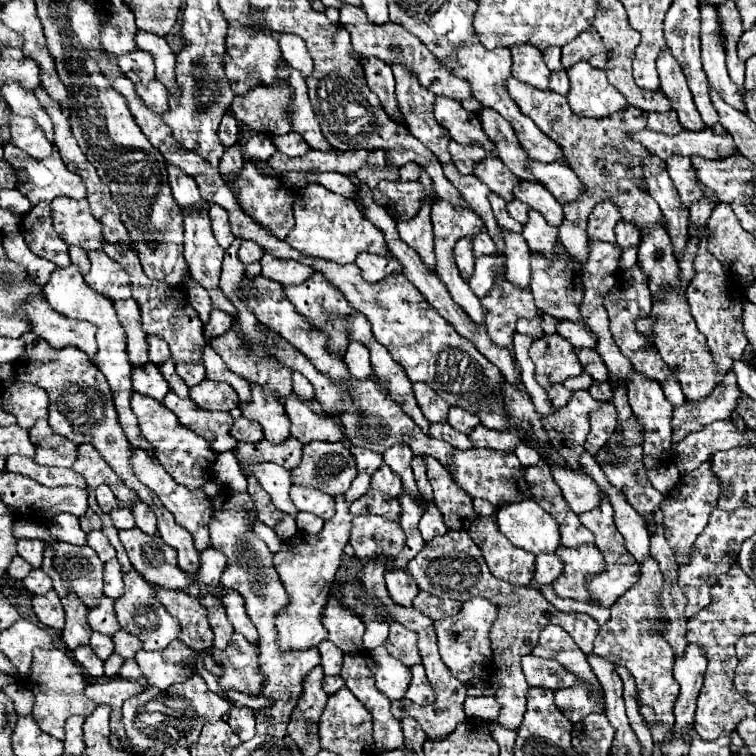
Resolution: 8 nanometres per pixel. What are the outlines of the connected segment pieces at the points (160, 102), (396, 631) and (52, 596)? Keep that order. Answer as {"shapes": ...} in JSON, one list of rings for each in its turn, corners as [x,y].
{"shapes":[[[[152,80],[152,84],[146,84],[146,86],[138,84],[136,92],[144,100],[146,108],[150,108],[156,114],[162,114],[162,112],[166,112],[170,108],[168,106],[168,90],[158,80]]],[[[392,622],[390,624],[390,634],[388,634],[386,642],[384,642],[384,648],[394,658],[398,658],[404,666],[410,668],[410,666],[416,666],[416,664],[422,662],[416,642],[418,642],[416,632],[408,630],[408,628],[402,628],[398,622]]],[[[48,592],[42,596],[34,596],[32,600],[32,610],[38,616],[38,620],[54,630],[64,628],[64,610],[60,604],[60,598],[56,592]]]]}

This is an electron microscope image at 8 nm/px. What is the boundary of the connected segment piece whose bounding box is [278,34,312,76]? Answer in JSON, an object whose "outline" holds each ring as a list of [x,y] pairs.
{"outline":[[[280,34],[278,42],[286,50],[288,64],[292,64],[292,68],[300,70],[304,76],[310,76],[312,60],[310,60],[310,54],[306,50],[304,40],[300,36],[294,36],[294,34]]]}

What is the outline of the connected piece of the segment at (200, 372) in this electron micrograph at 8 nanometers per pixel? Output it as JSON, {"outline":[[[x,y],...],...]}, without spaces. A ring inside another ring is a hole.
{"outline":[[[178,364],[176,372],[188,386],[196,386],[206,378],[202,364]]]}

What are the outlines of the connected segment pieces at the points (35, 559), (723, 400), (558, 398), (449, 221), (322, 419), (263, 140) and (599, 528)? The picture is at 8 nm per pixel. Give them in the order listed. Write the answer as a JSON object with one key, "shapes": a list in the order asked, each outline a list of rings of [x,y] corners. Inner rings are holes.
{"shapes":[[[[18,540],[18,554],[30,562],[34,568],[42,564],[42,552],[46,544],[42,540]]],[[[730,370],[724,378],[724,390],[712,390],[704,400],[698,400],[698,402],[686,400],[684,404],[674,406],[674,412],[672,412],[672,444],[682,442],[690,432],[698,432],[700,428],[704,428],[716,420],[730,418],[730,414],[736,410],[736,400],[740,396],[742,396],[742,392],[736,384],[736,374]]],[[[554,384],[554,386],[548,390],[548,398],[552,400],[552,404],[554,404],[556,408],[566,406],[568,400],[570,400],[570,396],[572,396],[572,392],[566,390],[564,384]]],[[[438,200],[434,206],[432,206],[432,226],[434,226],[434,252],[436,252],[436,272],[438,272],[438,278],[446,284],[450,296],[464,308],[464,312],[476,322],[476,324],[484,324],[484,308],[480,304],[480,300],[476,298],[476,294],[470,290],[468,282],[462,280],[458,268],[456,268],[456,262],[454,262],[454,254],[452,254],[452,248],[454,244],[464,238],[464,236],[476,236],[480,232],[484,232],[484,222],[478,218],[478,214],[470,212],[470,210],[464,210],[464,208],[452,208],[452,204],[446,204],[444,200]]],[[[296,394],[284,400],[286,414],[292,422],[292,436],[302,444],[312,440],[326,440],[326,442],[340,442],[342,428],[336,418],[332,416],[316,416]]],[[[254,134],[246,140],[244,152],[250,160],[264,162],[264,160],[268,160],[268,156],[272,156],[276,152],[276,146],[272,144],[272,138],[268,134]]],[[[602,496],[602,504],[600,504],[600,508],[596,508],[596,510],[592,510],[592,512],[584,512],[584,514],[580,514],[580,522],[596,536],[596,546],[600,548],[600,552],[602,552],[602,558],[604,558],[604,562],[606,562],[606,568],[600,572],[600,574],[596,574],[596,576],[592,576],[590,580],[586,580],[586,588],[588,588],[588,592],[592,594],[592,604],[598,604],[600,608],[610,608],[612,604],[614,604],[614,600],[618,600],[628,588],[632,588],[636,582],[638,582],[638,576],[640,576],[640,564],[634,560],[634,556],[626,550],[626,546],[624,546],[624,538],[622,538],[622,534],[616,530],[616,526],[614,526],[614,510],[612,510],[612,506],[610,506],[610,502],[608,502],[608,498],[606,496]]]]}

